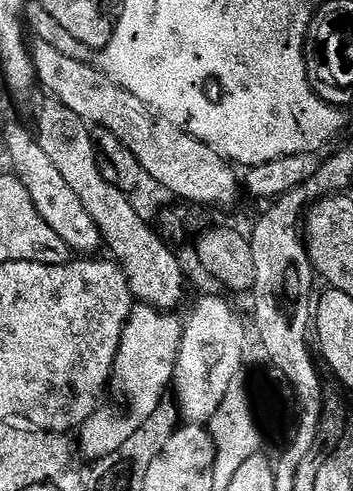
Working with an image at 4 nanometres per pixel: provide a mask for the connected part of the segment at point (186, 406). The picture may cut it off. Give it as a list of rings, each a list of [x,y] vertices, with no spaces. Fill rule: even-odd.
[[[209,294],[201,298],[193,306],[189,319],[184,319],[181,327],[181,351],[177,354],[177,363],[173,369],[172,393],[177,393],[177,406],[186,423],[194,426],[205,426],[215,416],[219,404],[223,404],[223,396],[227,396],[227,388],[242,373],[241,365],[245,362],[245,322],[237,315],[237,310],[225,298],[217,294]]]

